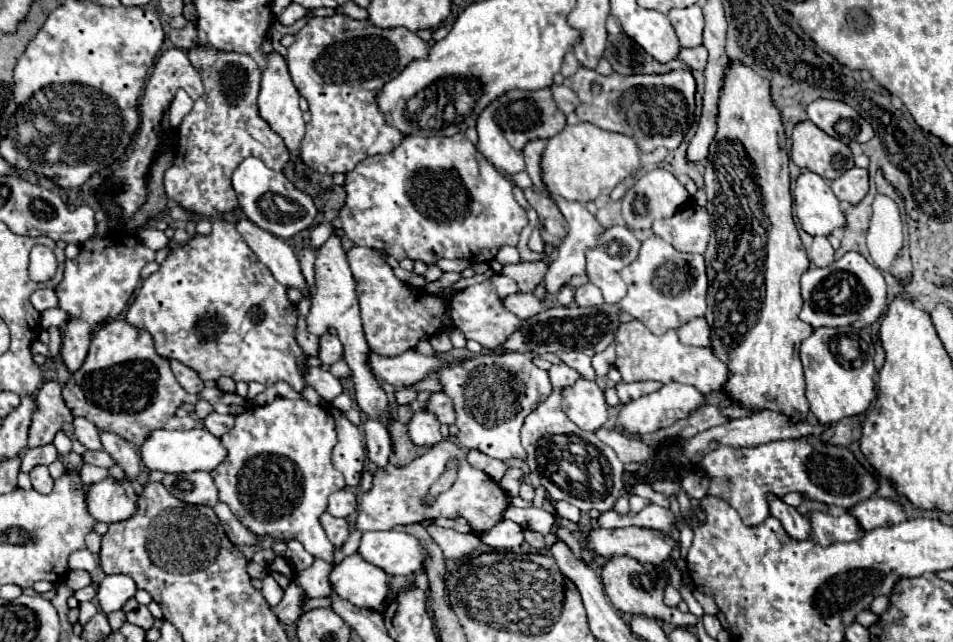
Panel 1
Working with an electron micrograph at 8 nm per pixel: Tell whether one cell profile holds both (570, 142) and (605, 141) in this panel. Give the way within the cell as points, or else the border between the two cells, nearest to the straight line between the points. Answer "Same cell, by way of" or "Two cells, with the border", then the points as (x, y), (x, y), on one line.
Same cell, by way of (583, 158)

